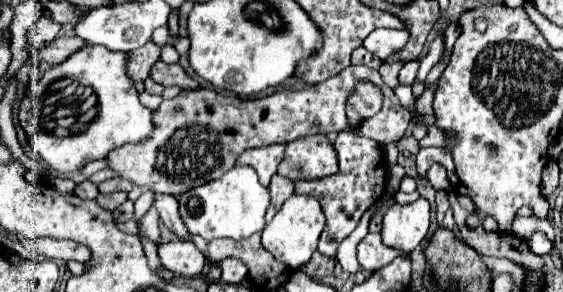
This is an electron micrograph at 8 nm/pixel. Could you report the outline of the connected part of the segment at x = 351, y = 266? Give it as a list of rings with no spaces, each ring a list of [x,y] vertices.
[[[393,192],[386,195],[387,197],[381,199],[375,210],[367,210],[364,212],[360,223],[358,223],[358,227],[340,243],[340,247],[338,247],[338,253],[336,253],[336,261],[342,265],[342,269],[346,271],[346,273],[356,273],[358,269],[360,269],[360,265],[358,265],[358,259],[356,259],[356,245],[360,243],[360,239],[368,233],[369,221],[372,218],[374,211],[378,211],[380,206],[385,204],[388,200],[390,200],[393,196]]]

